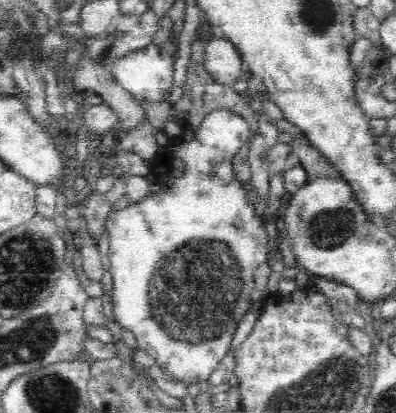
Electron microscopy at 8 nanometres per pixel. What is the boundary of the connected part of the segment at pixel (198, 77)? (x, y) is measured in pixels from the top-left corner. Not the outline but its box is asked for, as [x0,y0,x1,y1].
[169,38,259,135]

